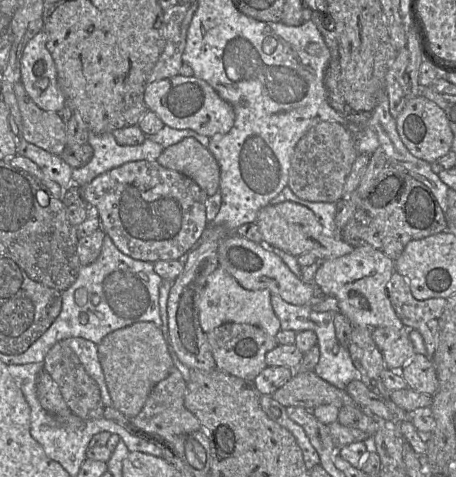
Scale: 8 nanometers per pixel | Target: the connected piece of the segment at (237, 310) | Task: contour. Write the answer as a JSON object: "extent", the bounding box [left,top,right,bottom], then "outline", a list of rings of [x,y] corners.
{"extent":[199,266,281,337],"outline":[[[218,266],[208,277],[201,296],[199,304],[201,329],[208,333],[226,323],[240,323],[256,326],[270,336],[276,337],[276,334],[281,330],[280,321],[272,308],[270,298],[269,290],[246,290],[230,274]]]}

